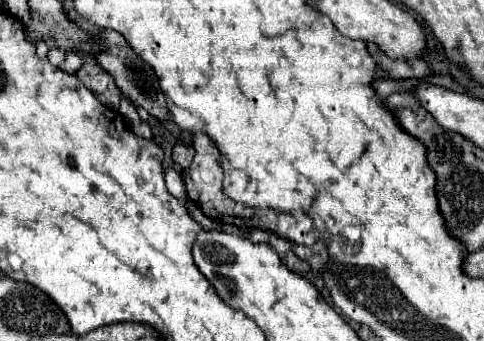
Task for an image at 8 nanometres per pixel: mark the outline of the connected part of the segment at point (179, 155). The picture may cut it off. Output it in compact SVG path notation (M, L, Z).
M179 143L179 147L173 149L173 159L175 159L175 163L179 163L185 169L185 165L189 165L189 161L193 159L193 149Z

